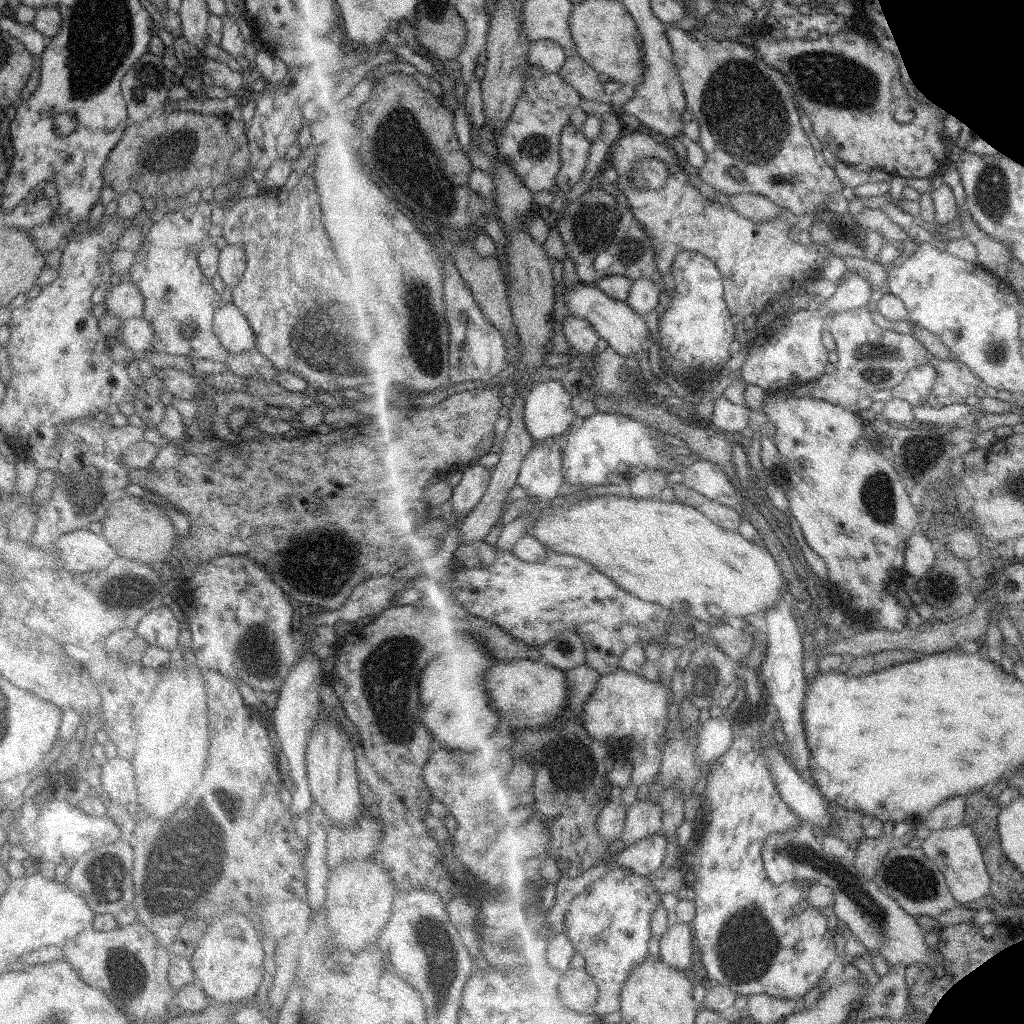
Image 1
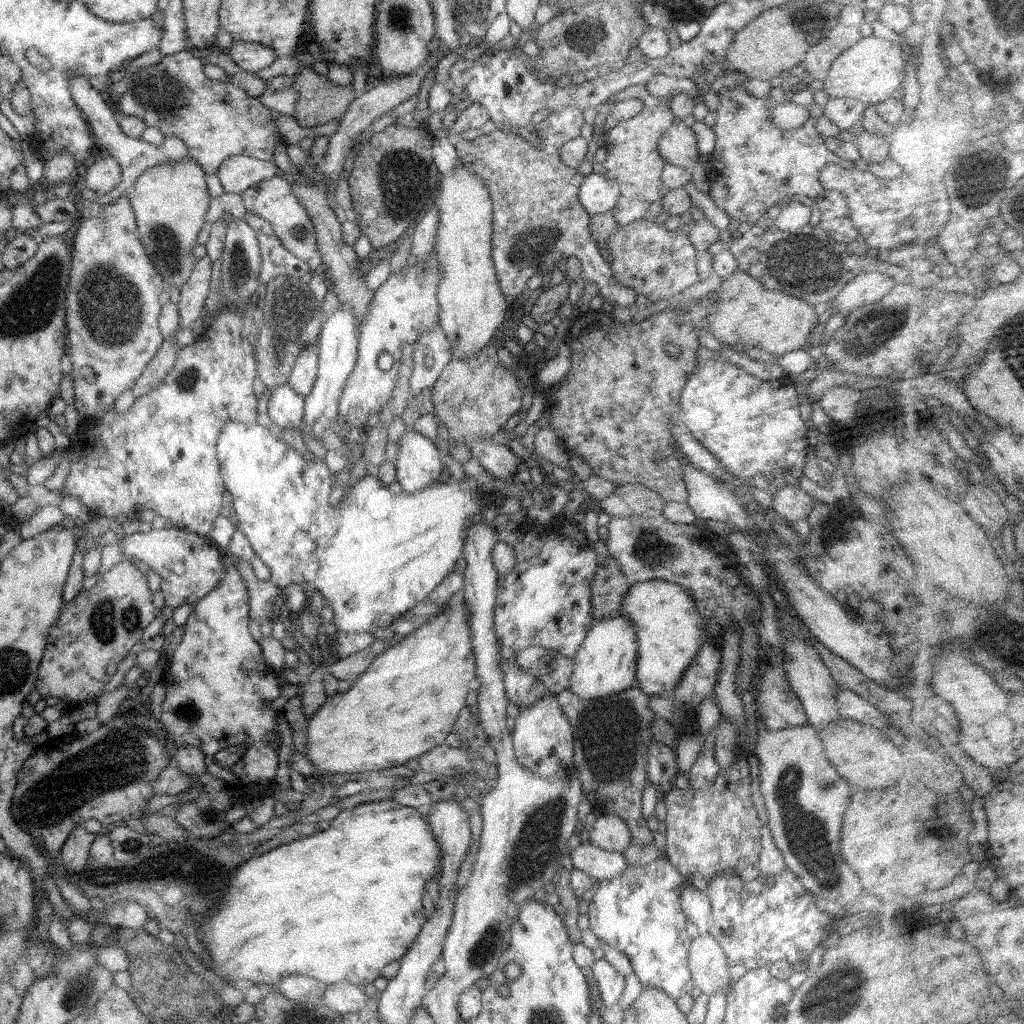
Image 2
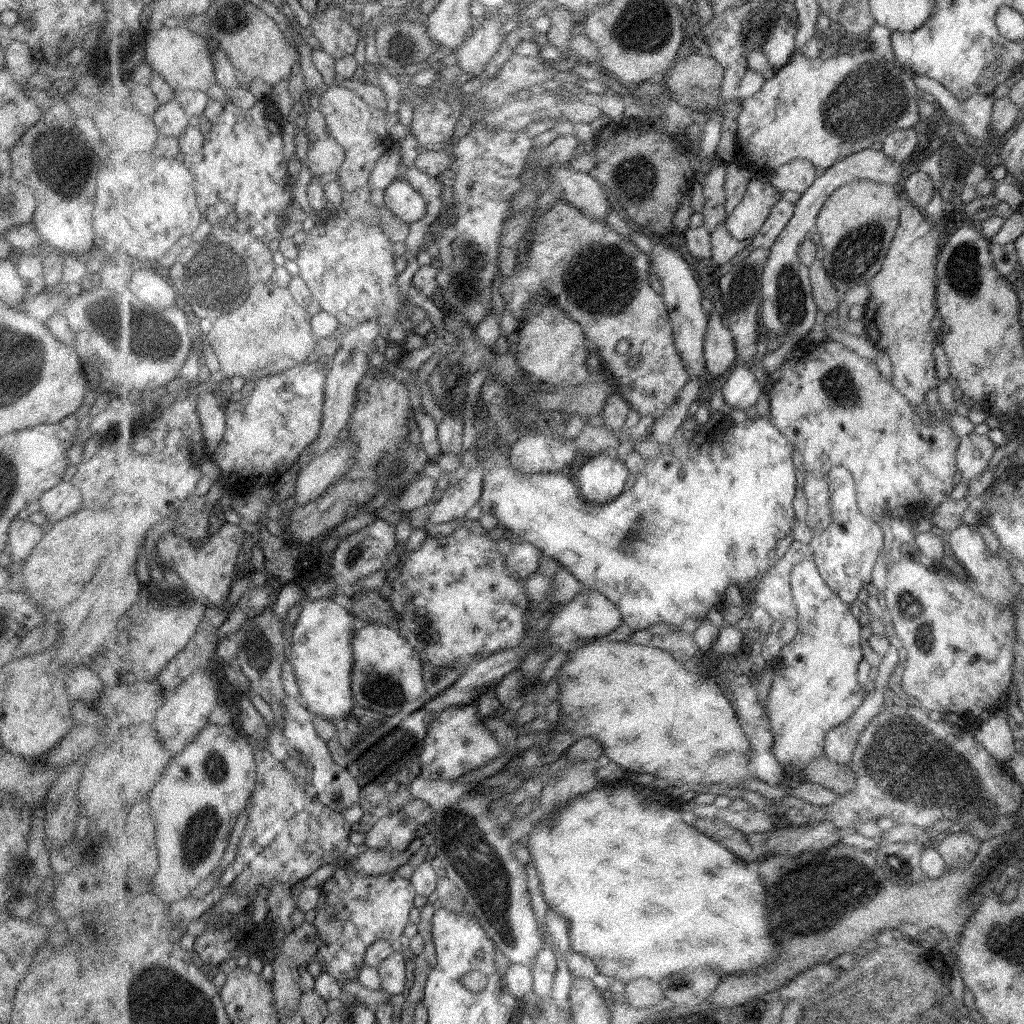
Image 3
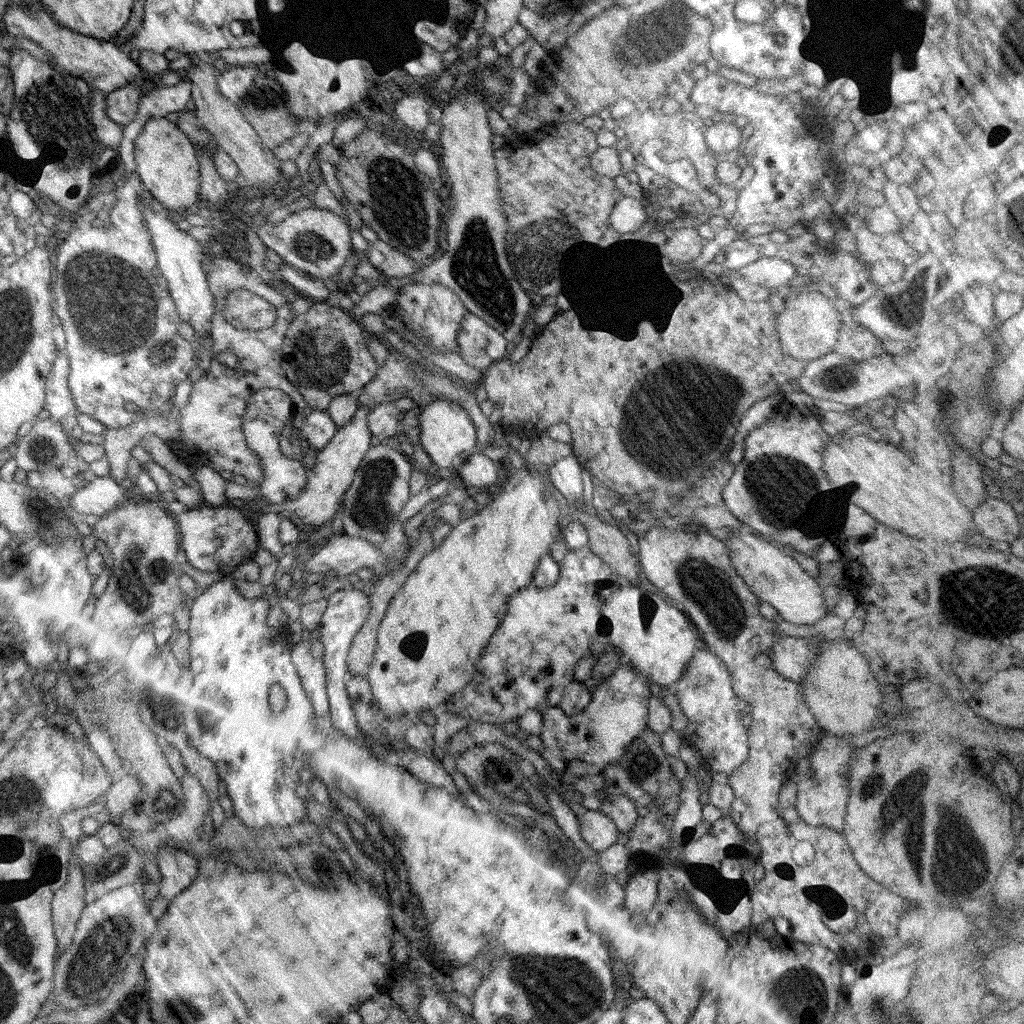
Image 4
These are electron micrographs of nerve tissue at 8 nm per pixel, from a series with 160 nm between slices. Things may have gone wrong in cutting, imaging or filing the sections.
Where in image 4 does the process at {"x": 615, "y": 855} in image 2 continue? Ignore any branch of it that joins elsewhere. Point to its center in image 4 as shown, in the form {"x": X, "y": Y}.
{"x": 597, "y": 831}

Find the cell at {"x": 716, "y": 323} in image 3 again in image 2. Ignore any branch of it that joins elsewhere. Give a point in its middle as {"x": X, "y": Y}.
{"x": 301, "y": 375}

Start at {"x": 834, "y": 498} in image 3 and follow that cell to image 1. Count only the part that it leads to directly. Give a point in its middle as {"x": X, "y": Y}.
{"x": 790, "y": 352}

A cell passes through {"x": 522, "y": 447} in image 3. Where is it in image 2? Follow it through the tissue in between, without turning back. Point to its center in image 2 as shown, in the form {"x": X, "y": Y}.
{"x": 498, "y": 462}

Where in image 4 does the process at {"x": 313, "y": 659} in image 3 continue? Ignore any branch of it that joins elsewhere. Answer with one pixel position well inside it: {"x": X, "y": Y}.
{"x": 656, "y": 639}

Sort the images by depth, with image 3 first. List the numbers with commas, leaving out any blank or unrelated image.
3, 2, 1, 4

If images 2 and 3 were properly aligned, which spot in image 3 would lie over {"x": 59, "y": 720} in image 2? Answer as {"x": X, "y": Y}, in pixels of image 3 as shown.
{"x": 978, "y": 722}

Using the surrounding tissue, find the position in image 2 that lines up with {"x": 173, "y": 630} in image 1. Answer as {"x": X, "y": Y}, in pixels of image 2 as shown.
{"x": 827, "y": 412}

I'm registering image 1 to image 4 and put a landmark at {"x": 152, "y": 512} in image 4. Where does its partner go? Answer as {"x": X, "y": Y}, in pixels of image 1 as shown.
{"x": 827, "y": 302}

